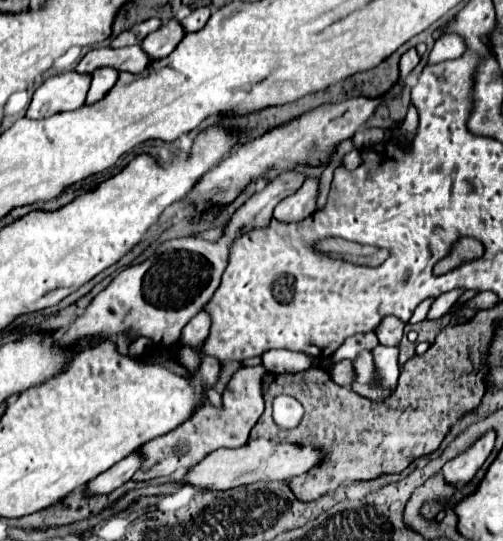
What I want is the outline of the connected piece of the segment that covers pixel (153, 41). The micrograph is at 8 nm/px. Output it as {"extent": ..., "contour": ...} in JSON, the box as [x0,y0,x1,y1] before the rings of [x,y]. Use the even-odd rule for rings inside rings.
{"extent":[141,20,185,64],"contour":[[[175,20],[169,22],[167,26],[161,26],[159,30],[151,32],[149,36],[145,36],[145,40],[141,42],[141,48],[149,56],[149,64],[169,56],[175,50],[175,46],[181,42],[183,36],[185,36],[185,32],[181,30],[181,24]]]}

